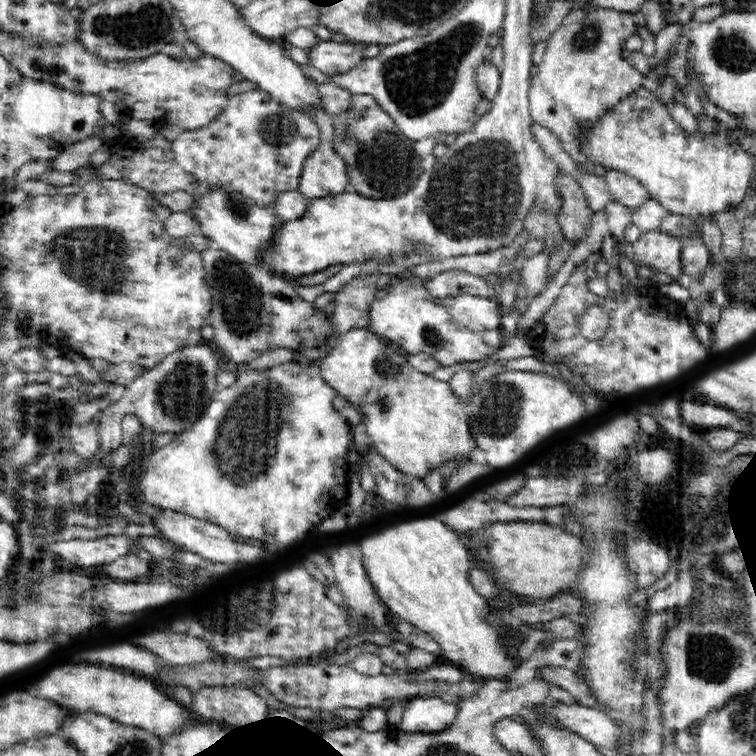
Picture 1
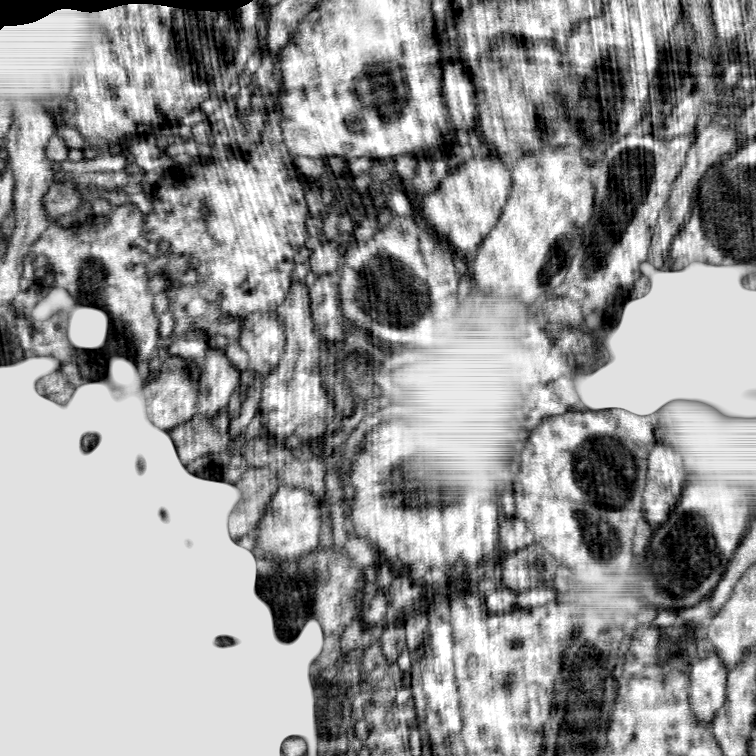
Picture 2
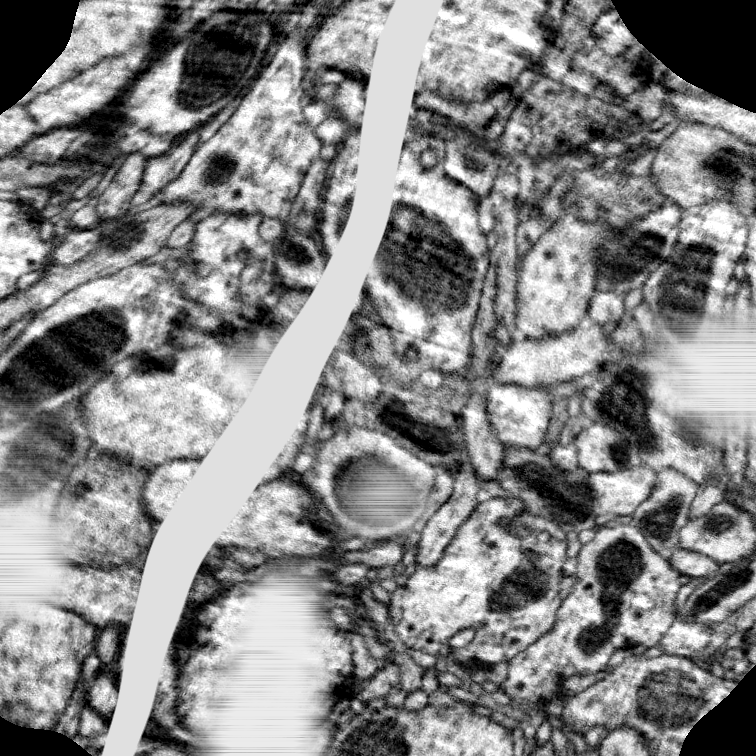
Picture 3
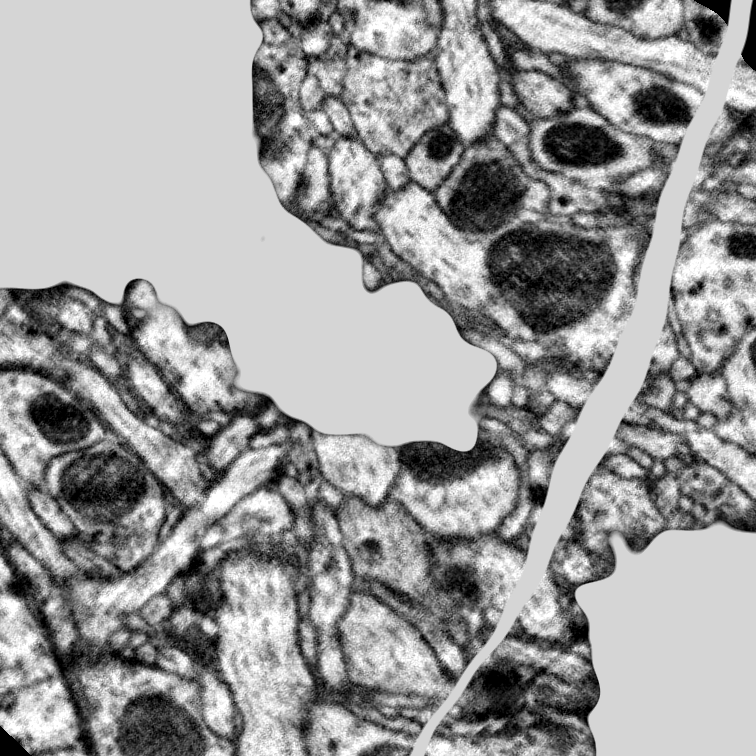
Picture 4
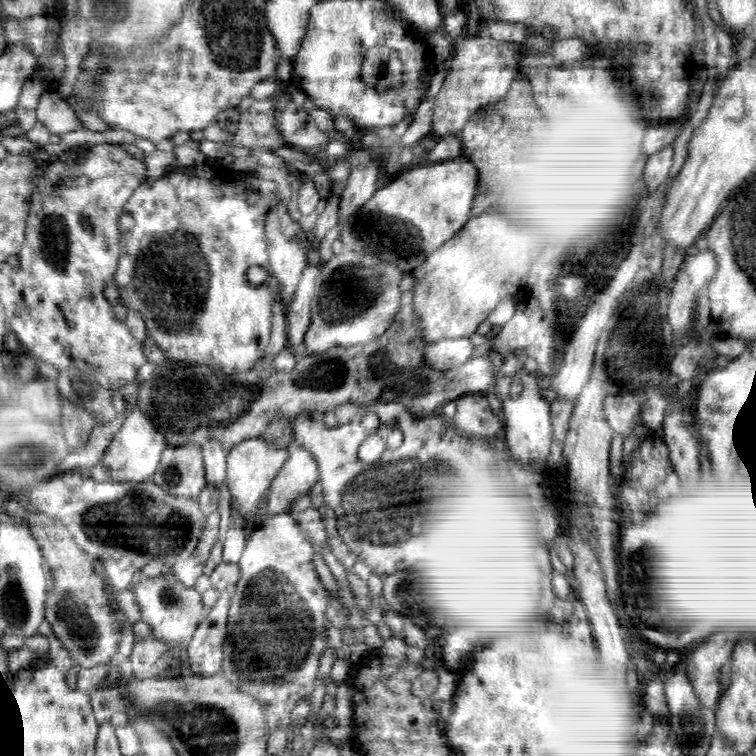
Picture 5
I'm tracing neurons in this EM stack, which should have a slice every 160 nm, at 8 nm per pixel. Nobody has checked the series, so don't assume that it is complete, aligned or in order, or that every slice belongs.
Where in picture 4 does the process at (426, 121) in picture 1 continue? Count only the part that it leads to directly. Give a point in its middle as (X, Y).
(578, 144)

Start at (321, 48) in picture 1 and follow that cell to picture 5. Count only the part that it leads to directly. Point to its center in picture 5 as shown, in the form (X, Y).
(43, 397)

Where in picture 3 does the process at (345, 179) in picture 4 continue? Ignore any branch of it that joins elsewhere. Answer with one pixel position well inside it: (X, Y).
(518, 416)

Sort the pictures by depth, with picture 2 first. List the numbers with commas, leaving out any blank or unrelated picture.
2, 3, 5, 4, 1

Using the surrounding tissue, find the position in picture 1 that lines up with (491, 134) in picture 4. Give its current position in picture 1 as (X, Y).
(348, 117)

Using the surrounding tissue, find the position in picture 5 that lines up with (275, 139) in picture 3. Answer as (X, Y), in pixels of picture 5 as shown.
(561, 523)

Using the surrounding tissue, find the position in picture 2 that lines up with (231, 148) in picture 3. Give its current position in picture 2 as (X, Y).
(610, 493)

